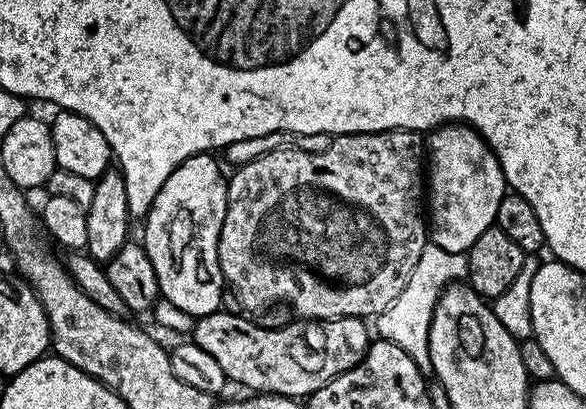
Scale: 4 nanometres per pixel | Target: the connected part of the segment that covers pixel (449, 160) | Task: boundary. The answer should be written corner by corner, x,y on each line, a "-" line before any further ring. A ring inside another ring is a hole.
449,122
432,129
426,136
426,196
430,201
430,240
442,250
467,253
482,238
487,228
493,227
498,214
498,202
506,195
504,175
498,158
474,128
463,122

